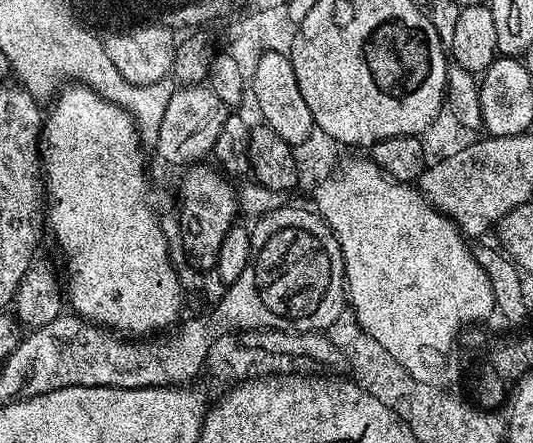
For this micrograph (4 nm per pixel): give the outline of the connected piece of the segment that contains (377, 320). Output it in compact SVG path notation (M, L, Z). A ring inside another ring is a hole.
M354 159L346 166L343 176L312 191L313 208L332 232L339 231L345 245L347 265L343 269L351 279L350 294L358 317L361 317L361 325L374 333L394 357L402 357L406 365L410 365L410 353L418 353L422 341L434 341L434 345L438 345L438 341L446 341L450 333L460 333L462 325L478 321L490 312L493 314L496 309L492 283L474 257L471 246L466 246L469 245L467 238L422 205L411 193L413 186L405 181L395 181L372 160ZM422 329L430 329L430 337L422 337Z

